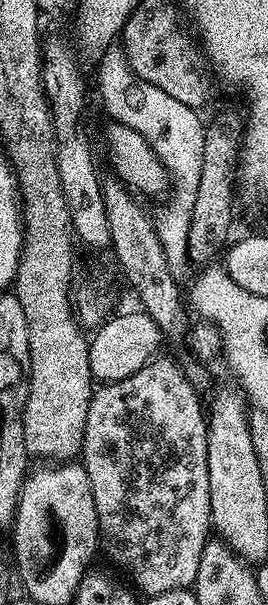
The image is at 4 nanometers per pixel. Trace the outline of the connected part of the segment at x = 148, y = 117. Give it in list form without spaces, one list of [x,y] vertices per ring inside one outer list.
[[[114,43],[106,52],[99,54],[98,61],[96,81],[100,84],[100,97],[104,100],[105,111],[109,113],[107,116],[126,127],[134,127],[134,131],[150,143],[158,159],[168,169],[170,189],[173,194],[176,192],[176,202],[172,206],[162,206],[154,213],[154,220],[166,259],[172,266],[180,267],[188,256],[187,237],[190,235],[195,196],[202,179],[205,122],[200,122],[201,114],[197,110],[178,103],[178,99],[166,95],[162,87],[141,83],[119,44]]]

